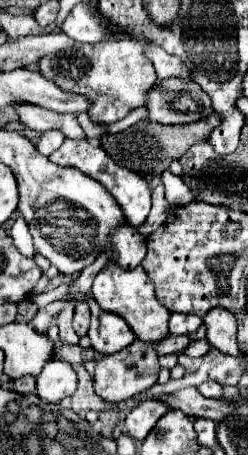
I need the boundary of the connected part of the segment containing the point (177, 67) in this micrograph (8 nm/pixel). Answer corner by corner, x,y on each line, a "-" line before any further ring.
137,38
141,42
145,42
147,46
147,54
155,66
155,72
157,72
157,78
159,80
165,80
165,78
181,78
185,82
191,82
191,74
189,74
189,68
185,66
185,62
181,62
177,56
171,56
167,54
163,48
157,48
157,44
145,40
145,38

